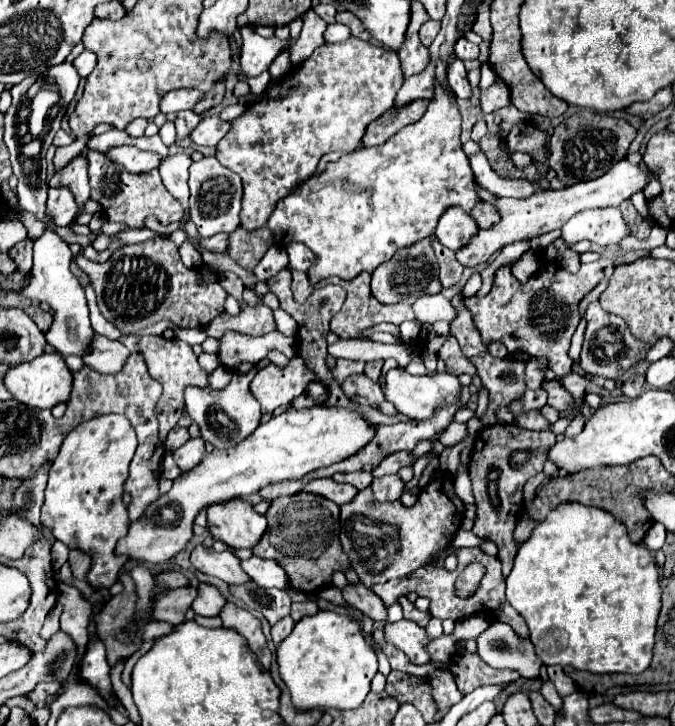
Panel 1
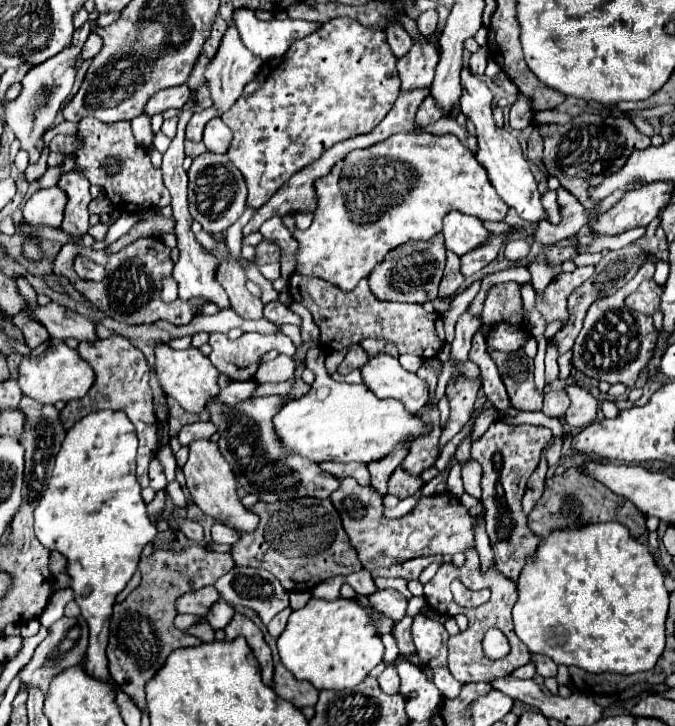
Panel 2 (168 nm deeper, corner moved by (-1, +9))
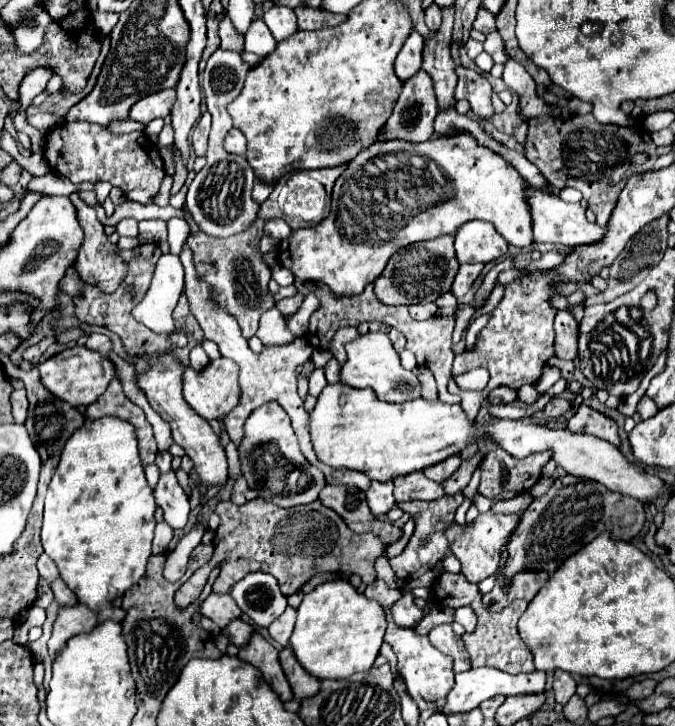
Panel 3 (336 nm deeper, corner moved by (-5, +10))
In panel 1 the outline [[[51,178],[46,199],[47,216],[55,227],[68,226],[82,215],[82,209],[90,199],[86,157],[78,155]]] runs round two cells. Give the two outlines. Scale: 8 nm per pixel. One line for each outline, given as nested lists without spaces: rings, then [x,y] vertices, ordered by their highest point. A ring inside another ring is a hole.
[[[78,155],[77,158],[67,163],[64,169],[55,172],[51,178],[49,180],[49,187],[66,187],[72,191],[72,195],[76,199],[76,203],[78,203],[80,209],[77,217],[82,215],[82,209],[85,207],[86,201],[90,199],[91,195],[86,157]]]
[[[49,187],[46,199],[46,212],[53,222],[53,226],[68,226],[76,221],[79,211],[78,203],[72,191],[66,187]]]

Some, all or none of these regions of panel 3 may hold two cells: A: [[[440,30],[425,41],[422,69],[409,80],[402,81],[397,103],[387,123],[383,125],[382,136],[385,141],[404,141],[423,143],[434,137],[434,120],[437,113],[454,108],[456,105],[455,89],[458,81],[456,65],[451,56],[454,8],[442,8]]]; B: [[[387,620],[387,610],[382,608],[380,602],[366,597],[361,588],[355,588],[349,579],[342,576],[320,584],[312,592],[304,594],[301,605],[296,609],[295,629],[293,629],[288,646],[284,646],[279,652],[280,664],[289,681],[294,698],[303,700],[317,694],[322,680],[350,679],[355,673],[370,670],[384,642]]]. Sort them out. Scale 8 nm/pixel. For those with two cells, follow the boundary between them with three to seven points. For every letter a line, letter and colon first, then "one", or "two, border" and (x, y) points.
A: two, border (422, 68), (432, 82), (438, 112)
B: two, border (288, 645), (293, 650), (297, 661), (309, 673), (321, 680)

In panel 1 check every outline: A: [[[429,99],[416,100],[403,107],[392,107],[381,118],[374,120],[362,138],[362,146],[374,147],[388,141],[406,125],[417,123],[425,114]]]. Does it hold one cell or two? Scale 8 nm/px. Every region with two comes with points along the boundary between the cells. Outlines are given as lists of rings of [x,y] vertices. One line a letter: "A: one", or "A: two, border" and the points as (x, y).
A: one

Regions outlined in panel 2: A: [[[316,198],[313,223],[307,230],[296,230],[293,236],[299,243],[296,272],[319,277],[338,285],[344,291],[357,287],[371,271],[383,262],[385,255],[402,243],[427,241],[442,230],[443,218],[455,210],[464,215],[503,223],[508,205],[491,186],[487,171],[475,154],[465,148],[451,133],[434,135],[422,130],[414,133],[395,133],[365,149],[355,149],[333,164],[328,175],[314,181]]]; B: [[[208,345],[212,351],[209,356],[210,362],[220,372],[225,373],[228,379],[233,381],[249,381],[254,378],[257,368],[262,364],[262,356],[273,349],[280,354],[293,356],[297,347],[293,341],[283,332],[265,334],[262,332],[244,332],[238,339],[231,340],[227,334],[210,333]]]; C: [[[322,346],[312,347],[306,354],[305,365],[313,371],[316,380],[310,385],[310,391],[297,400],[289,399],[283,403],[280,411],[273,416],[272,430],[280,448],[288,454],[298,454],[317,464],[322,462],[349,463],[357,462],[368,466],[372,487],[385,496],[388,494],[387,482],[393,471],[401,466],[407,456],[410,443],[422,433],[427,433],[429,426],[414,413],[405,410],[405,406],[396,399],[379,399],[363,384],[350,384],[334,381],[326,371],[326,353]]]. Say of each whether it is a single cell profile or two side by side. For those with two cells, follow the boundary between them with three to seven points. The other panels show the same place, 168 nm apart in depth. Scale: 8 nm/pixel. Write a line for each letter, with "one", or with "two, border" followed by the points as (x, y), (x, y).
A: one
B: one
C: two, border (409, 443), (402, 439), (381, 458), (373, 459), (368, 465)

